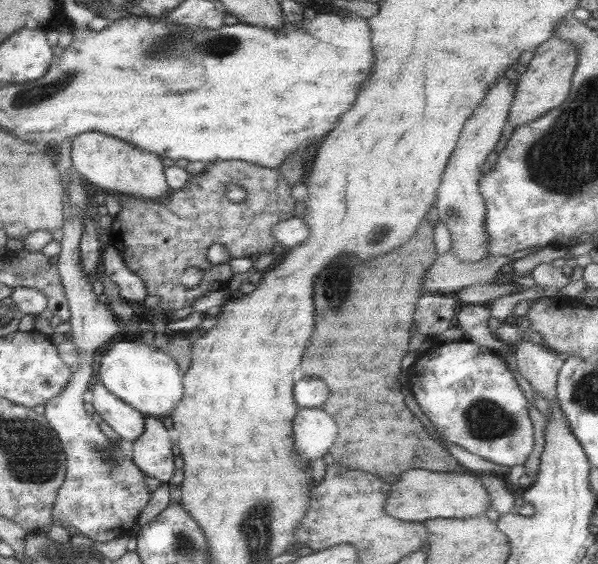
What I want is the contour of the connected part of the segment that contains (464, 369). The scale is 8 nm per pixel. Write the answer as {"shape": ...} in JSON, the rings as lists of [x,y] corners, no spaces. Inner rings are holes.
{"shape":[[[467,340],[443,342],[435,349],[428,349],[415,360],[409,370],[411,384],[409,388],[419,410],[433,424],[436,433],[449,444],[459,446],[487,462],[499,466],[517,466],[523,464],[533,444],[533,429],[527,417],[527,398],[508,367],[508,363],[496,352],[483,349]]]}

